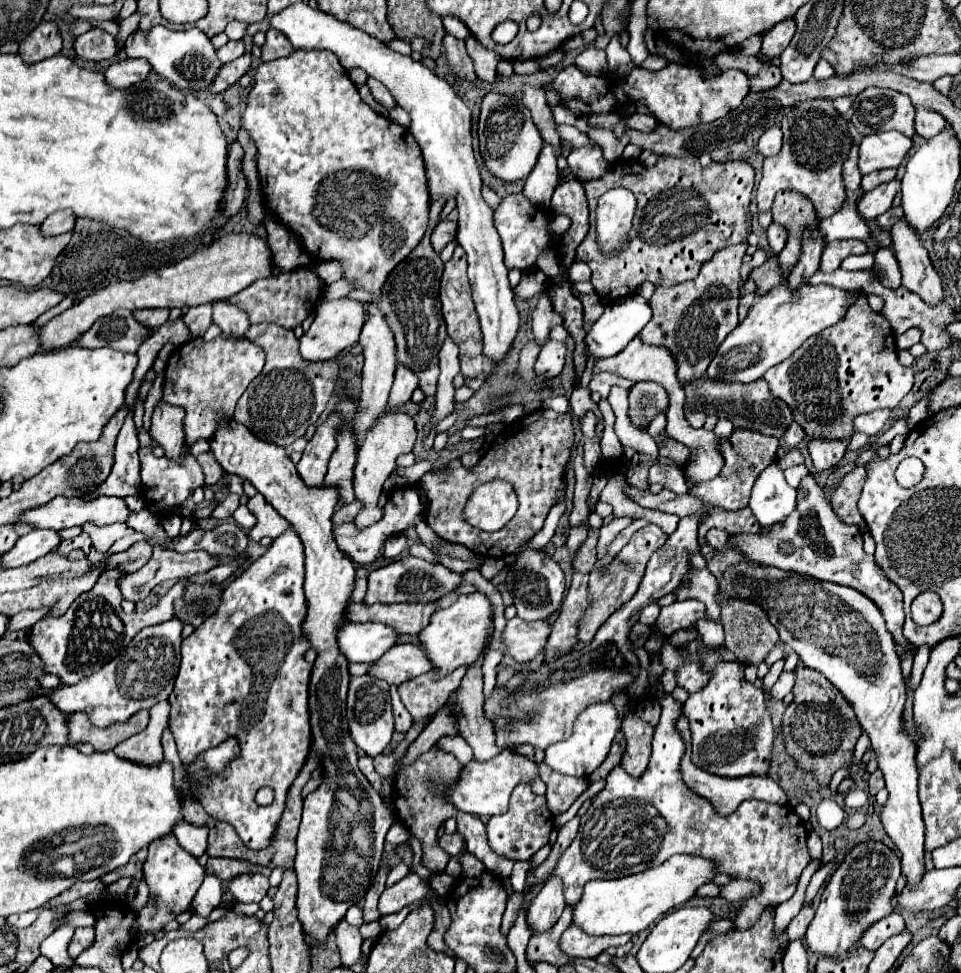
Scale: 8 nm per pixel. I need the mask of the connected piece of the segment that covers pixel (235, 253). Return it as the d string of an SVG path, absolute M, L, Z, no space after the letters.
M225 233L217 243L211 243L209 247L197 249L193 255L167 265L159 267L153 273L147 273L135 281L117 281L71 309L63 311L61 315L53 317L49 323L41 327L41 349L59 349L75 341L81 333L85 333L91 323L95 323L99 317L109 315L117 309L153 309L153 307L193 307L193 305L203 305L203 303L215 303L223 301L261 277L271 277L273 275L273 259L271 251L267 247L267 241L255 233Z

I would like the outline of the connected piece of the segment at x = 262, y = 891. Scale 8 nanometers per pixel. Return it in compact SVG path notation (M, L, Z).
M261 873L253 875L237 875L225 883L225 891L233 895L237 903L259 903L269 889L269 879Z

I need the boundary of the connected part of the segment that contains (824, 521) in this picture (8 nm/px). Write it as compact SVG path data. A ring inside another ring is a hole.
M813 475L803 477L797 493L799 493L797 509L791 513L791 517L787 517L787 521L777 523L775 527L771 527L769 533L731 537L731 547L739 549L751 561L757 561L761 565L795 571L795 573L809 575L809 577L815 577L821 581L849 585L857 591L865 593L881 609L887 629L893 633L893 639L897 643L897 653L901 653L903 645L907 643L907 639L901 635L901 627L905 621L903 593L899 591L899 587L895 587L895 583L891 583L883 575L883 571L875 563L873 555L867 555L863 551L861 531L855 525L843 523L835 515L835 511L831 509L829 501L823 495L821 485L813 479Z

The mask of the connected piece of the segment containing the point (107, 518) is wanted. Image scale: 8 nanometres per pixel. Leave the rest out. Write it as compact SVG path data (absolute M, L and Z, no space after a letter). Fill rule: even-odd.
M99 495L95 499L81 499L81 497L55 497L53 501L49 501L43 507L35 507L33 511L27 511L21 521L25 523L33 523L39 529L65 529L65 527L75 527L75 525L85 525L85 523L93 523L97 527L105 527L111 523L125 523L127 517L131 515L131 509L127 507L125 499L115 499L115 497L105 497Z

